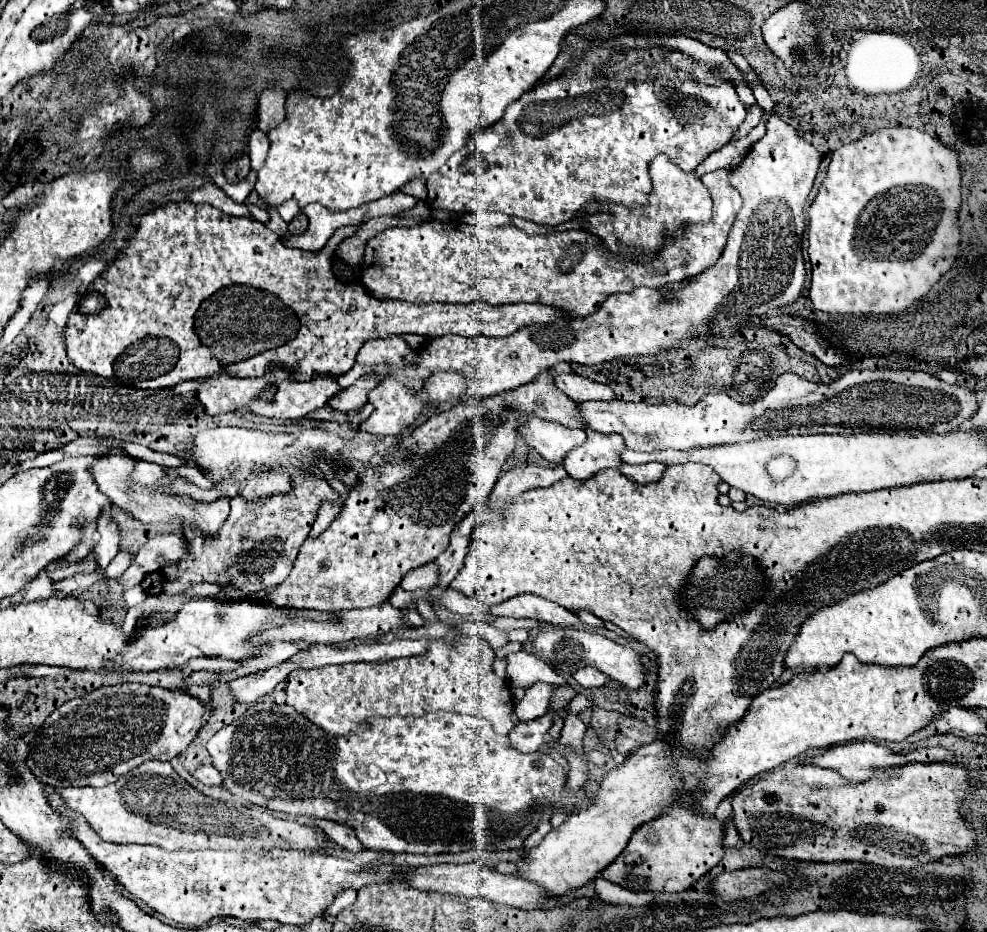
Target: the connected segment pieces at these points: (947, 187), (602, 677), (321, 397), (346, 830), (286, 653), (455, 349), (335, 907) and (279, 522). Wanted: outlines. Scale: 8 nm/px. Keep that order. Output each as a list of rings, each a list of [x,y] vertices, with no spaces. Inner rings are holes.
[[[881,128],[877,132],[871,132],[855,142],[849,142],[833,152],[827,176],[819,188],[817,198],[809,206],[809,260],[811,260],[811,288],[809,298],[813,306],[821,312],[829,314],[891,314],[907,308],[913,300],[925,296],[931,286],[945,274],[957,256],[959,250],[959,226],[957,226],[957,212],[961,204],[961,172],[959,172],[959,160],[953,150],[945,148],[941,142],[931,138],[929,134],[917,130],[917,128]],[[931,268],[931,276],[925,274],[925,270]]]
[[[591,666],[577,670],[577,672],[573,674],[573,678],[575,678],[583,688],[595,688],[595,686],[603,686],[605,682],[609,682],[609,676],[607,676],[607,674],[595,670],[595,668]]]
[[[273,366],[261,378],[235,378],[229,374],[221,374],[221,376],[217,374],[217,376],[211,376],[211,380],[207,382],[211,382],[211,386],[199,386],[195,390],[207,414],[221,414],[221,412],[235,412],[239,408],[249,408],[259,416],[267,416],[275,420],[303,418],[311,410],[327,404],[339,390],[339,384],[335,378],[323,376],[323,378],[313,378],[309,382],[295,382],[281,366]]]
[[[313,818],[313,824],[319,826],[335,844],[339,844],[345,850],[357,853],[364,849],[351,826],[329,822],[329,820],[321,820],[321,818]]]
[[[275,642],[275,646],[267,646],[263,654],[257,654],[255,658],[249,658],[249,672],[259,672],[265,668],[279,666],[281,662],[289,660],[293,654],[297,654],[301,648],[307,648],[305,642]]]
[[[727,52],[727,55],[749,76],[748,82],[755,85],[753,93],[757,104],[771,112],[771,118],[767,134],[755,142],[745,160],[731,170],[729,182],[739,190],[743,206],[717,264],[687,280],[677,290],[641,286],[629,294],[611,294],[597,312],[583,318],[525,326],[505,338],[465,338],[455,334],[433,338],[423,350],[419,350],[419,368],[415,372],[393,374],[369,392],[369,402],[375,410],[361,428],[367,428],[367,432],[375,436],[389,436],[411,426],[427,406],[419,404],[413,390],[421,388],[425,378],[435,370],[463,372],[471,380],[469,394],[473,398],[497,396],[533,382],[539,370],[551,368],[557,362],[601,364],[621,356],[655,356],[661,350],[681,348],[683,340],[733,334],[741,326],[751,324],[751,320],[757,322],[773,310],[793,304],[801,296],[805,284],[805,260],[801,254],[805,204],[813,188],[821,156],[793,126],[777,118],[773,112],[775,103],[745,58],[735,52]]]
[[[353,888],[339,892],[339,894],[333,898],[331,906],[325,910],[325,916],[337,916],[339,910],[345,910],[347,906],[351,906],[351,904],[355,902],[355,898],[357,898],[357,892],[355,892]]]
[[[293,474],[293,490],[291,494],[277,494],[275,498],[261,498],[259,502],[247,502],[245,498],[231,498],[231,514],[223,524],[219,538],[205,540],[199,530],[195,530],[197,538],[191,542],[191,554],[181,562],[163,568],[167,576],[165,590],[161,592],[161,604],[153,612],[155,622],[167,622],[181,608],[181,602],[175,602],[175,596],[185,588],[197,582],[217,582],[221,586],[223,596],[233,596],[225,592],[225,584],[233,588],[241,588],[251,594],[257,590],[269,590],[287,578],[291,566],[299,554],[301,544],[305,542],[311,526],[317,518],[317,512],[323,502],[335,502],[343,506],[343,498],[327,484],[323,478],[303,478],[301,474]]]

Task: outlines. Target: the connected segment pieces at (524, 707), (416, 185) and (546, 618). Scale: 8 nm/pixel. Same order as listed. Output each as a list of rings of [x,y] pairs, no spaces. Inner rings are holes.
[[[537,682],[531,688],[527,688],[523,700],[515,704],[515,714],[523,722],[541,718],[549,712],[549,700],[551,700],[551,686]]]
[[[411,180],[407,186],[401,188],[401,192],[405,192],[405,194],[415,194],[415,196],[419,196],[419,198],[425,200],[425,182],[423,182],[423,180]]]
[[[519,594],[509,598],[507,602],[495,604],[489,608],[493,616],[513,616],[513,618],[533,618],[539,622],[547,622],[553,626],[573,626],[577,624],[577,616],[563,606],[539,598],[535,594]]]

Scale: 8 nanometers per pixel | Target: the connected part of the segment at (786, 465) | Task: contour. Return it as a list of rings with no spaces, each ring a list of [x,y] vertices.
[[[779,456],[779,458],[771,460],[771,464],[767,466],[767,470],[769,470],[769,474],[771,474],[773,478],[787,478],[787,474],[791,474],[793,466],[795,466],[795,464],[791,462],[791,458]]]

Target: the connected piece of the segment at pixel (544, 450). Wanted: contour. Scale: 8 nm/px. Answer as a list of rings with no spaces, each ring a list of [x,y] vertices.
[[[523,412],[517,420],[517,434],[553,464],[561,464],[569,450],[585,442],[585,430],[581,428],[567,428],[559,422],[549,422],[543,418],[527,418]]]

